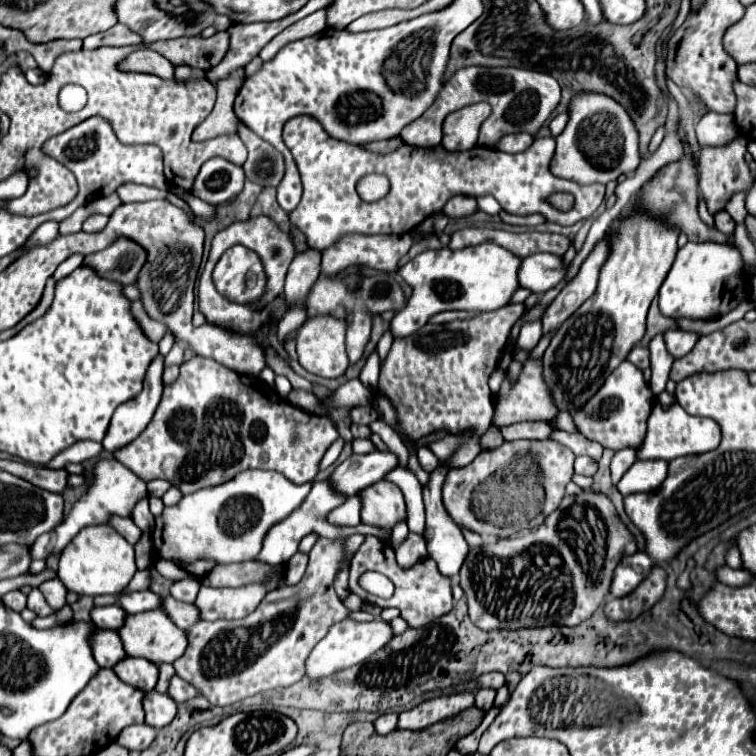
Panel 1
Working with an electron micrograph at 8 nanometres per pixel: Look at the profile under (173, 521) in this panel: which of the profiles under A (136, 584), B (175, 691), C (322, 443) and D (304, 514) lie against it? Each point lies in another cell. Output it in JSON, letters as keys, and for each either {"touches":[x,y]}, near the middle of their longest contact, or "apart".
{"A":"apart","B":"apart","C":{"touches":[251,468]},"D":{"touches":[282,520]}}

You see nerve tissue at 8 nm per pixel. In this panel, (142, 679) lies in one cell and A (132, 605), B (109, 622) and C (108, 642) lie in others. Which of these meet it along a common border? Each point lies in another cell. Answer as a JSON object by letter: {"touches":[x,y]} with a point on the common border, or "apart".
{"A":"apart","B":"apart","C":{"touches":[120,661]}}

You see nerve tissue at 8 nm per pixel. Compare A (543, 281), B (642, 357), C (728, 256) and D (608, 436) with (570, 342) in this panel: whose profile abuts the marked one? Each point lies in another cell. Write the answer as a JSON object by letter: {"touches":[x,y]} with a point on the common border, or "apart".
{"A":"apart","B":{"touches":[630,350]},"C":{"touches":[668,272]},"D":{"touches":[600,387]}}

